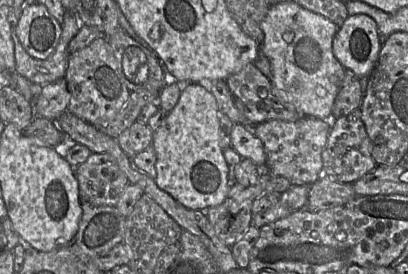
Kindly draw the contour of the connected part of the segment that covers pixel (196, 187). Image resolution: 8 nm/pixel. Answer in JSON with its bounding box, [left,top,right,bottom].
[151,83,230,211]

